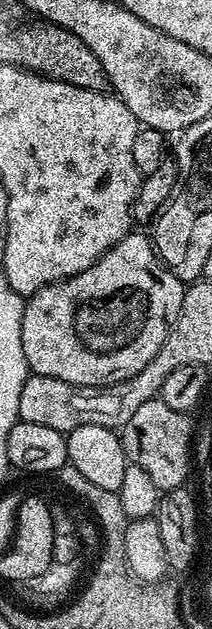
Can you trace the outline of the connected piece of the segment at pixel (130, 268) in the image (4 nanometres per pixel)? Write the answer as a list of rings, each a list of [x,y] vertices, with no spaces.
[[[137,232],[119,240],[100,260],[73,278],[53,282],[35,292],[25,304],[21,335],[23,356],[30,371],[39,376],[55,376],[76,386],[110,386],[131,380],[163,348],[183,308],[187,286],[167,269],[148,237]]]

